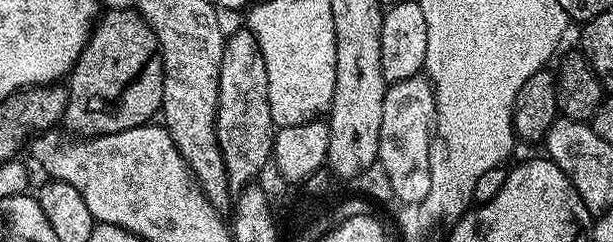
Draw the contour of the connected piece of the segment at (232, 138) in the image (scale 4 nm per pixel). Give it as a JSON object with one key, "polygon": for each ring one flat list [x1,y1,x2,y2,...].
{"polygon":[[241,28,227,35,222,52,216,109,216,144,222,154,228,184,243,188,272,157,274,123,268,99,266,64,251,30]]}

